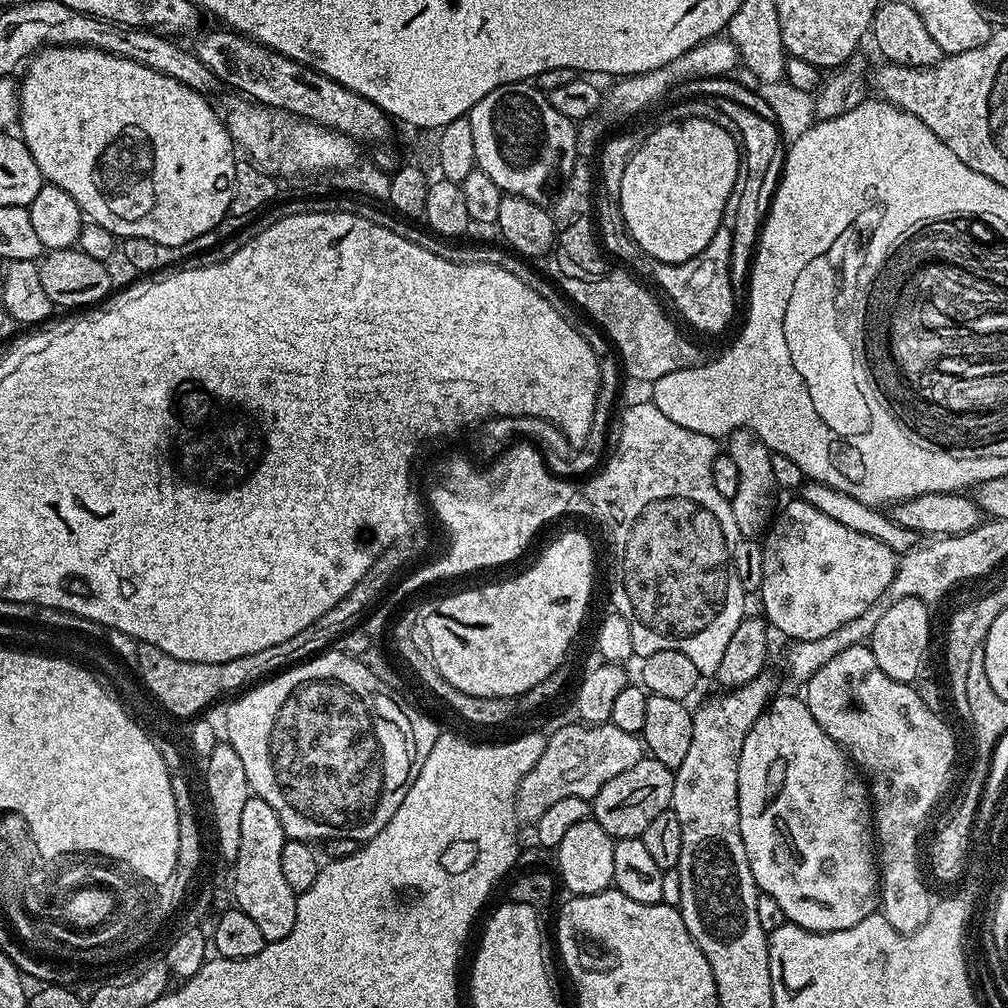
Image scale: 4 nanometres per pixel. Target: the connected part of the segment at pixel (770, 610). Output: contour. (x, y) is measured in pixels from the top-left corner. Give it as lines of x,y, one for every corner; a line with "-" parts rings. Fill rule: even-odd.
794,498
784,509
779,509
762,543
762,586
758,599
764,603
762,612
769,625
775,631
777,628
782,635
789,636
787,639
792,642
826,638
826,634
834,634
838,626
854,622
854,618
866,614
870,606
881,603
894,578
898,563
898,556
892,552
890,546
883,545
869,534
860,534
842,526
801,498

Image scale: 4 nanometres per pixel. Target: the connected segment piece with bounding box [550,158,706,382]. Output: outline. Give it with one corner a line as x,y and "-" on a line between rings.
577,158
562,187
555,193
556,205
551,205
550,208
552,223
556,225
554,241
556,264
560,267
561,274
568,279
559,281
560,291
596,325
599,331
608,337
611,347
618,353
619,363
627,379
629,376
632,380
651,382
662,378
665,374
674,374
674,370
696,368
705,363
706,355
704,356
703,350
698,345
691,344
676,329
675,322
670,317
664,316
659,302
639,284
641,281
635,275
632,277
626,269
611,264
604,257
604,252
600,249
599,242
596,241
596,228
592,225
592,176
594,180
594,168
591,168
584,158

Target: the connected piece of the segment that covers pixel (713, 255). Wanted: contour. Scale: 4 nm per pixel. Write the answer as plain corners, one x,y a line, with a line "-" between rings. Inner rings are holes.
721,226
701,252
681,264
667,264
643,254
637,257
639,275
653,276
660,283
661,290
672,299
673,306
684,315
686,323
693,324
700,332
720,332
731,322
737,300
730,282
731,227

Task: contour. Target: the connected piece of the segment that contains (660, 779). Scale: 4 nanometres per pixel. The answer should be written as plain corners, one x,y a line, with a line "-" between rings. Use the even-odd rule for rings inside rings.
645,758
638,761
636,765
630,766
630,770
610,778
610,782
606,782
606,786
602,786
602,790
598,790
598,794
590,802
590,816
591,819
598,822
598,826
602,826
602,830
606,830
606,834
612,836
613,841
640,838
643,837
646,826
650,826
650,822
654,822
654,818
658,818
658,814
669,811
673,794
673,769
662,766
662,762
657,760

